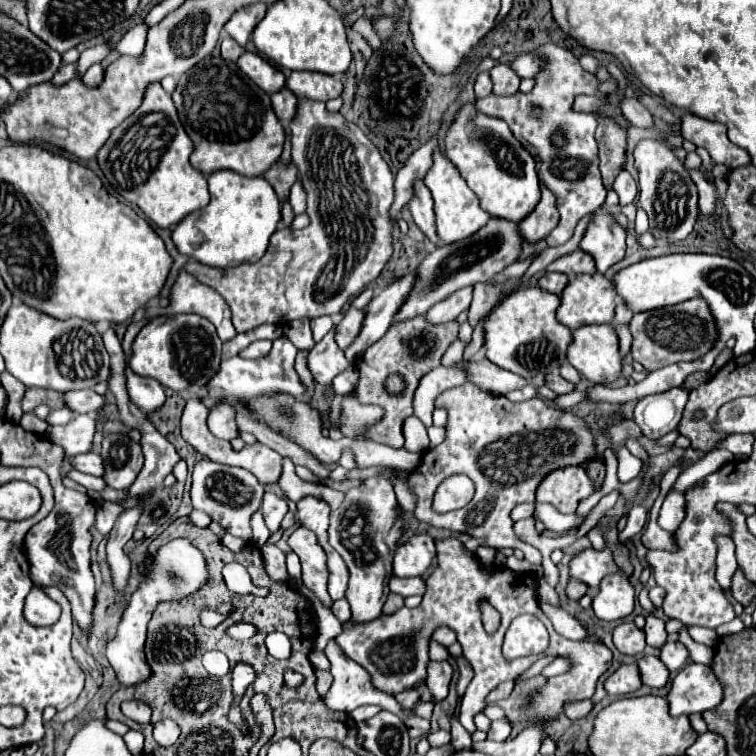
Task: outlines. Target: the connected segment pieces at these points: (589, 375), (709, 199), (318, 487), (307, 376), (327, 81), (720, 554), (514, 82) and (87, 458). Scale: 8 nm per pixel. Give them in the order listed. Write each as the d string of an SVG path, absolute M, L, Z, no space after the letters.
M611 324L577 328L567 358L577 372L593 384L611 384L623 370L619 338Z
M697 168L697 170L689 170L689 176L693 178L695 186L697 186L697 192L699 192L699 212L703 216L713 216L715 214L715 188L705 180L703 172Z
M283 458L283 474L279 478L279 486L281 490L285 490L289 500L301 500L305 496L317 496L321 498L327 484L315 484L315 482L305 482L295 474L295 464L291 462L291 458Z
M299 350L295 360L295 369L306 387L305 394L301 397L301 401L305 403L310 403L314 395L315 385L313 378L309 369L307 368L307 356L309 354L308 350Z
M291 72L291 76L287 78L287 88L299 98L323 102L337 98L343 92L343 84L337 76L321 72Z
M719 534L715 536L715 544L717 544L717 572L715 572L715 580L723 586L723 588L731 588L731 576L737 570L737 562L735 562L735 544L729 536Z
M497 64L489 72L493 82L493 94L497 96L511 96L519 90L519 76L509 72L509 64Z
M87 452L87 454L69 456L65 460L69 460L73 464L73 468L79 470L79 472L87 472L87 474L93 474L93 476L103 476L103 460L101 460L99 454Z

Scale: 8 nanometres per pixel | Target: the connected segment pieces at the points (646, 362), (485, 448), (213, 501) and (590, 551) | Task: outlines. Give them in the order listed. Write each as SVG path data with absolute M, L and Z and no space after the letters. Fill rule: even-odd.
M701 298L647 312L637 312L629 322L629 328L633 334L633 358L641 362L649 372L669 366L673 362L693 362L707 354L717 340L713 316L709 316L709 308Z
M471 384L455 386L455 388L441 392L435 398L435 406L447 410L445 440L433 448L427 448L421 454L419 466L409 474L409 486L417 494L417 508L413 514L421 522L427 522L435 528L445 528L451 532L469 534L473 538L479 538L479 540L483 540L481 546L487 546L493 550L519 549L524 552L525 560L541 565L540 551L532 545L517 540L517 536L513 534L513 520L509 518L509 514L521 502L535 502L535 490L537 490L537 484L541 482L541 476L545 476L545 472L551 472L553 468L561 468L563 464L585 464L587 460L591 460L595 434L591 434L591 430L587 428L587 424L581 418L553 410L541 398L531 398L531 400L515 404L515 402L509 402L505 396L489 396L489 394L481 392L479 388L473 388ZM451 474L469 476L475 482L475 496L473 496L471 504L467 504L455 512L437 514L431 510L433 492Z
M207 458L199 460L193 468L193 484L191 484L191 504L197 510L207 512L213 520L221 522L221 526L233 534L249 542L251 538L251 528L249 520L251 514L261 508L265 488L263 484L245 468L237 466L225 466L219 462L211 462Z
M585 548L569 562L569 576L587 584L589 594L597 592L601 578L605 578L609 572L617 572L617 564L613 562L613 552L609 548Z

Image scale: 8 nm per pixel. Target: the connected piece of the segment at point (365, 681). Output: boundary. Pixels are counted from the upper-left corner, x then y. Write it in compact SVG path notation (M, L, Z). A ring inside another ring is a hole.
M331 640L325 648L325 654L329 658L329 664L331 664L331 676L333 676L333 682L335 682L335 690L329 690L325 696L323 696L323 702L329 710L343 710L343 712L351 712L363 704L377 704L381 706L383 710L389 710L393 714L397 714L401 720L409 718L413 714L411 708L403 708L393 696L385 696L385 692L377 692L377 688L373 688L369 684L369 674L359 666L359 664L353 664L353 660L345 658L343 652L337 648L335 640Z

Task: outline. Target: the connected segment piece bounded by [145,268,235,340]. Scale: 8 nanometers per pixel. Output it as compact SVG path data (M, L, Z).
M179 270L175 284L171 286L169 306L146 308L145 317L169 316L169 314L199 314L211 320L217 328L221 340L231 340L235 336L231 326L231 310L219 292L201 284L195 276Z

